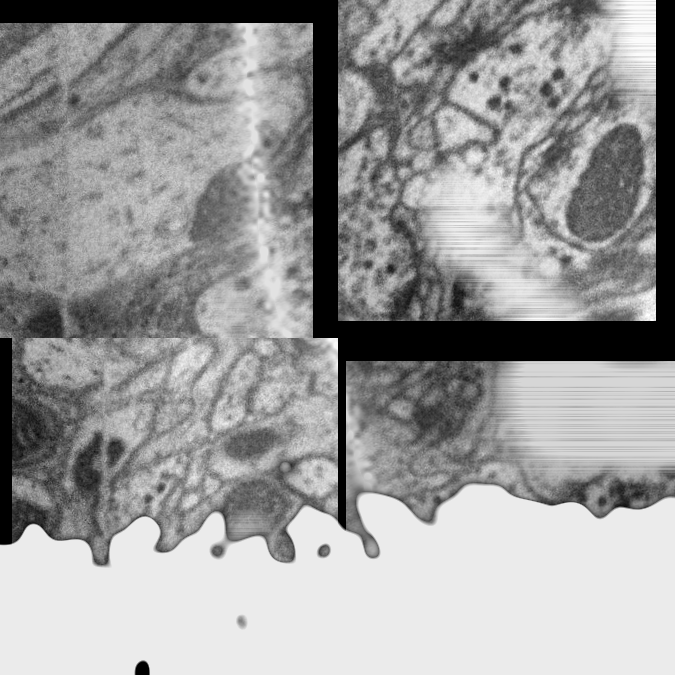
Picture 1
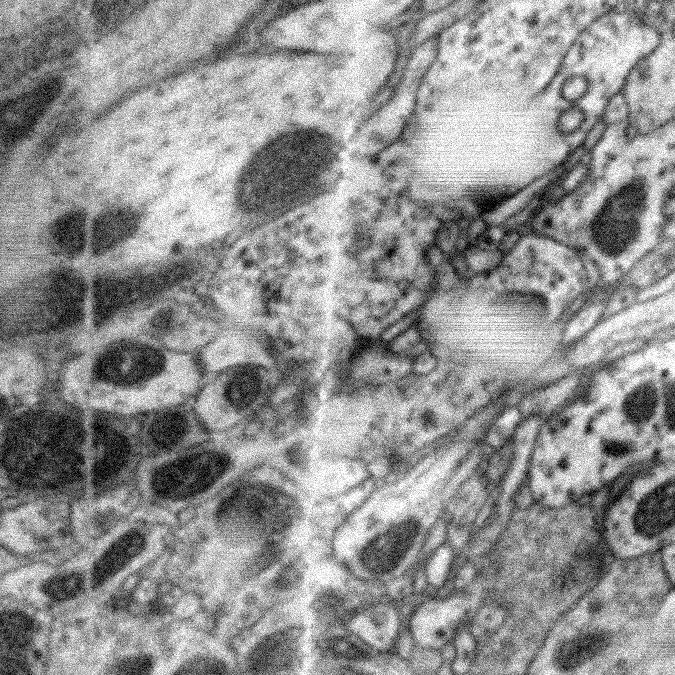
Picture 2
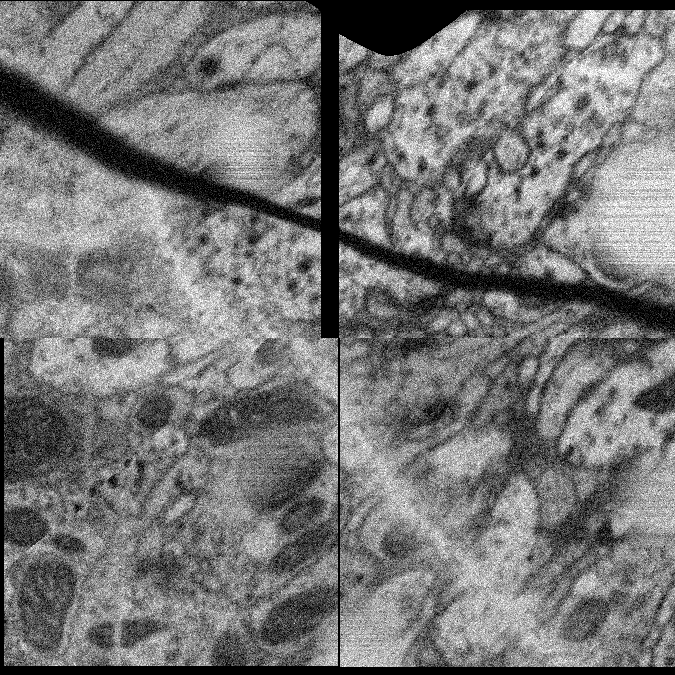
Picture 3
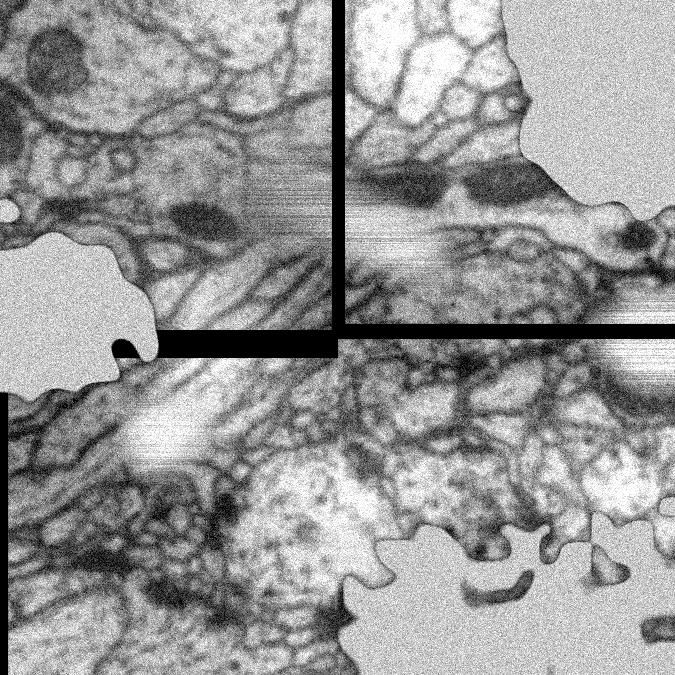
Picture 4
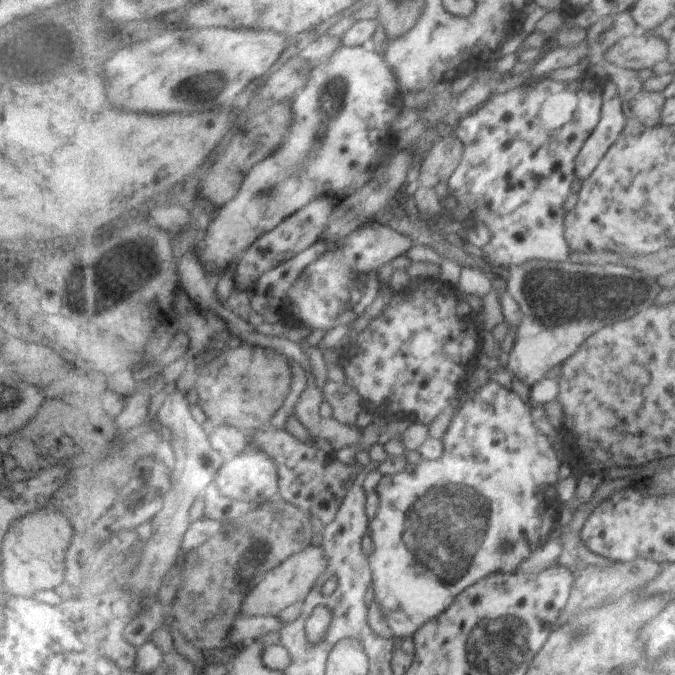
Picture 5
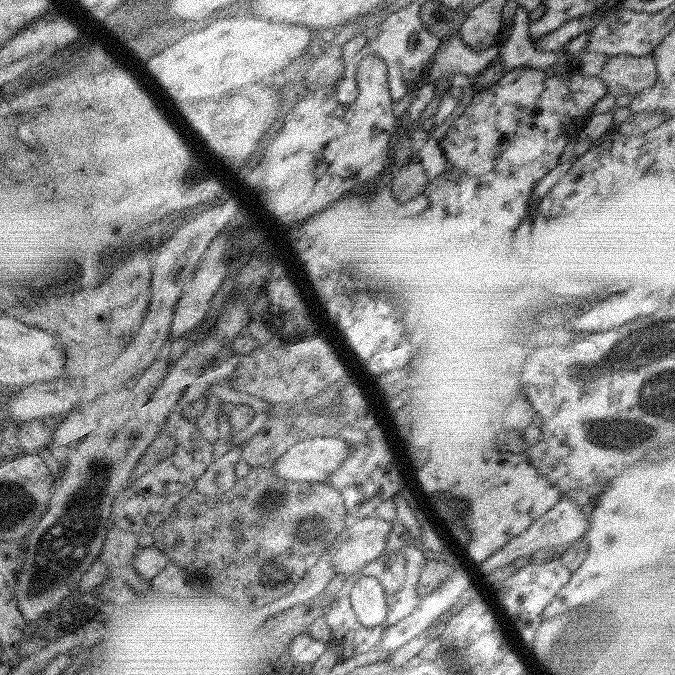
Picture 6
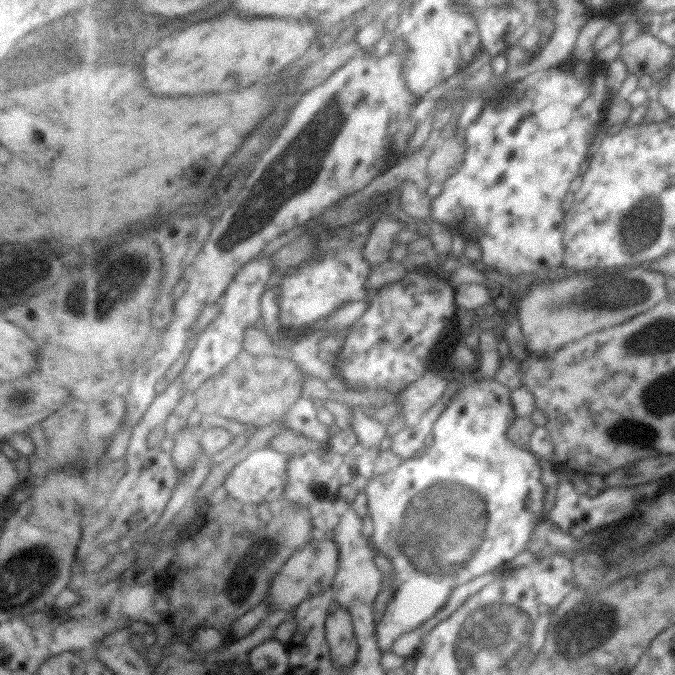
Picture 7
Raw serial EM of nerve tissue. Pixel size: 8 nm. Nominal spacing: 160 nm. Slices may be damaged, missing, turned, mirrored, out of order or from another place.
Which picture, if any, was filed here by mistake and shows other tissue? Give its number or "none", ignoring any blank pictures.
4

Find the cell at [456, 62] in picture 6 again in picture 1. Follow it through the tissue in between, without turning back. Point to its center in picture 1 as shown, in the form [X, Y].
[448, 15]

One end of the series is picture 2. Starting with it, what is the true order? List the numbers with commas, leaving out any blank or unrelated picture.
2, 3, 1, 6, 7, 5

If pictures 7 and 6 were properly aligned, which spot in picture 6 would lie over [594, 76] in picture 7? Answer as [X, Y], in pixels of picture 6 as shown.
[566, 89]

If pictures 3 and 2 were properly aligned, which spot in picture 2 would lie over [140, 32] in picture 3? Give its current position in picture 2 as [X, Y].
[188, 5]

